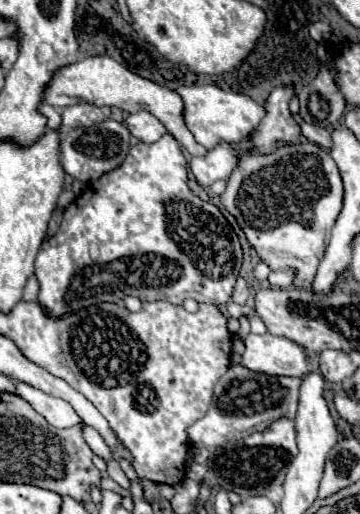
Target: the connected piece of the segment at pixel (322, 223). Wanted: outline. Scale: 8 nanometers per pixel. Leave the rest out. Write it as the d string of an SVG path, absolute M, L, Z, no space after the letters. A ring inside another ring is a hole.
M299 141L271 155L243 155L227 179L221 203L237 219L249 245L271 271L293 269L293 285L309 289L317 263L325 255L329 231L343 207L343 181L325 149L311 141Z

